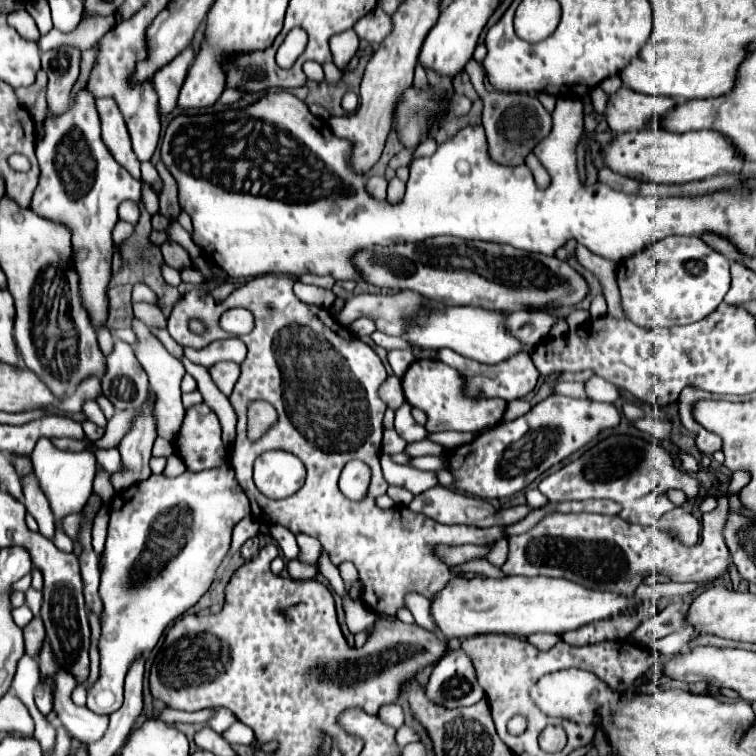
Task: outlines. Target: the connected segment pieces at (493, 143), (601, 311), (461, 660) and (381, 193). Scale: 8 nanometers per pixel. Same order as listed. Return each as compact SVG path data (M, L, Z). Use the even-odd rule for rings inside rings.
M483 90L479 96L483 100L483 128L487 134L491 160L505 166L523 164L525 156L551 132L551 114L537 98L531 98L525 92L497 94Z
M595 296L595 298L593 298L593 302L591 302L589 312L591 320L607 316L607 304L605 304L605 298L603 298L603 296Z
M463 648L445 654L437 662L425 690L435 704L441 704L445 708L473 706L485 698L471 656L467 656Z
M371 176L371 178L367 178L367 190L369 190L375 198L385 198L387 180L381 178L381 176Z

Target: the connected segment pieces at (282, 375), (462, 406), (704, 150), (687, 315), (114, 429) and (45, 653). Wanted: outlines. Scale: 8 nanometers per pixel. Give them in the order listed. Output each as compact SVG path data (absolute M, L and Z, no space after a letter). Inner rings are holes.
M265 274L250 279L247 283L235 290L227 300L221 304L215 304L211 290L207 286L195 288L185 292L181 300L173 304L171 316L169 316L169 334L181 344L181 346L191 346L191 348L203 348L215 340L229 338L231 334L225 332L219 326L219 318L223 312L229 308L241 306L253 312L255 316L255 328L241 336L241 340L247 344L249 354L240 365L239 386L235 386L233 394L229 396L231 406L235 408L237 414L237 438L233 442L233 450L229 450L229 464L235 470L235 480L239 486L245 490L249 502L251 502L251 514L261 522L261 524L281 524L289 528L293 534L303 532L307 536L317 538L325 550L329 552L329 558L335 566L343 562L353 562L359 580L361 580L361 600L375 612L375 614L387 614L387 616L397 616L401 608L405 608L405 596L415 592L425 596L427 600L435 600L437 594L453 580L457 574L453 572L453 566L445 564L437 554L437 546L463 546L463 544L487 544L497 540L503 534L503 528L475 528L475 526L445 526L439 524L423 514L413 514L407 506L394 506L391 510L379 510L375 506L375 496L385 494L387 482L383 478L381 466L379 466L379 452L381 452L381 436L383 436L383 414L385 414L385 402L379 398L379 386L385 382L387 372L381 362L381 358L371 350L369 344L361 342L357 336L347 332L341 324L335 322L335 318L319 306L311 306L301 302L293 294L293 276L285 274ZM189 318L201 318L207 326L205 334L193 334L187 328ZM255 400L265 400L273 404L277 410L277 422L269 426L267 436L259 440L249 440L247 438L247 406ZM267 450L285 450L297 456L305 468L307 468L307 478L303 488L297 490L297 494L285 498L285 500L271 500L265 494L257 490L253 484L253 462ZM349 460L361 460L371 468L371 488L367 496L359 502L349 500L347 496L341 494L337 482L341 476L341 470Z
M415 360L405 372L401 386L405 392L405 400L427 414L425 428L429 432L455 430L455 432L471 432L477 434L485 428L491 428L503 420L507 410L507 402L501 398L491 400L471 400L461 394L461 376L451 366L443 366L439 360Z
M653 128L633 134L619 134L613 144L605 146L605 164L617 174L635 180L657 184L687 184L721 172L739 174L745 166L745 160L731 144L731 140L727 140L727 136L721 132L699 130L677 134Z
M669 236L617 266L621 306L639 326L663 328L699 322L723 302L729 290L729 262L701 238Z
M129 410L129 412L117 412L117 414L109 420L103 438L99 438L99 440L95 442L95 446L99 446L99 448L113 448L113 446L117 446L119 440L127 434L133 416L135 416L135 410Z
M43 646L39 652L41 660L41 678L51 676L55 680L55 712L63 726L69 730L69 734L81 742L81 744L91 744L103 738L107 726L109 726L109 716L99 716L91 712L87 706L75 706L71 702L71 690L75 688L75 678L67 674L65 670L59 670L55 664L55 658L49 650L49 646Z

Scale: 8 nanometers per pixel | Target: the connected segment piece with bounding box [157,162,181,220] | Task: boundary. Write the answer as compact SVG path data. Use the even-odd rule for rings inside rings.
M163 162L157 164L159 176L163 180L163 192L159 194L159 202L161 202L161 214L169 220L177 220L181 206L179 206L179 198L177 198L177 182L173 180L173 176L169 174L169 170L163 166Z

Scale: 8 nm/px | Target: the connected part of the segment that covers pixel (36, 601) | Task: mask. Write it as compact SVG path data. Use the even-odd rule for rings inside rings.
M29 588L29 590L25 592L25 604L31 608L33 616L39 616L41 602L43 602L43 594L41 594L41 592L37 592L37 590L33 590L33 588Z

